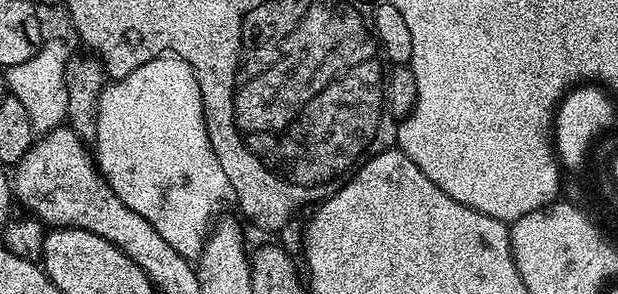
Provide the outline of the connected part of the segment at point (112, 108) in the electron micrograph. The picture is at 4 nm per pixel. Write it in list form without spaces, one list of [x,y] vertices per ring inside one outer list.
[[[147,62],[124,79],[107,83],[98,95],[98,121],[93,141],[98,147],[96,167],[120,202],[124,202],[128,210],[136,210],[140,218],[152,222],[156,234],[160,234],[172,250],[187,258],[197,258],[206,245],[212,221],[219,215],[218,207],[231,195],[230,183],[228,174],[224,174],[220,166],[220,158],[216,158],[216,150],[212,150],[212,142],[208,142],[196,74],[183,62],[177,65],[178,76],[172,65],[158,63],[162,62]]]

